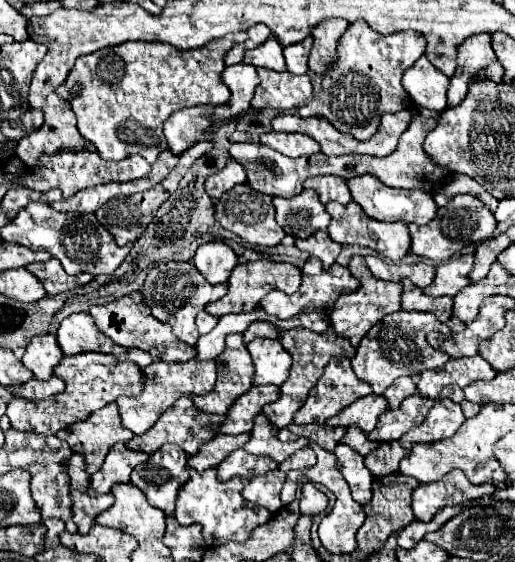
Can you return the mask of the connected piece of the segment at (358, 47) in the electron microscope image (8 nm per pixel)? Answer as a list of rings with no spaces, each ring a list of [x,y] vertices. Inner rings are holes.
[[[355,21],[345,31],[345,37],[341,37],[339,61],[333,67],[333,71],[329,75],[325,75],[321,93],[307,105],[299,107],[297,113],[303,119],[305,117],[325,117],[337,131],[347,133],[359,141],[367,141],[377,133],[383,113],[399,113],[401,109],[407,109],[411,104],[407,103],[408,94],[401,85],[401,77],[403,77],[405,69],[409,69],[423,53],[425,53],[425,37],[421,33],[405,29],[399,33],[381,35],[381,33],[373,31],[369,25],[365,25],[365,21]]]

